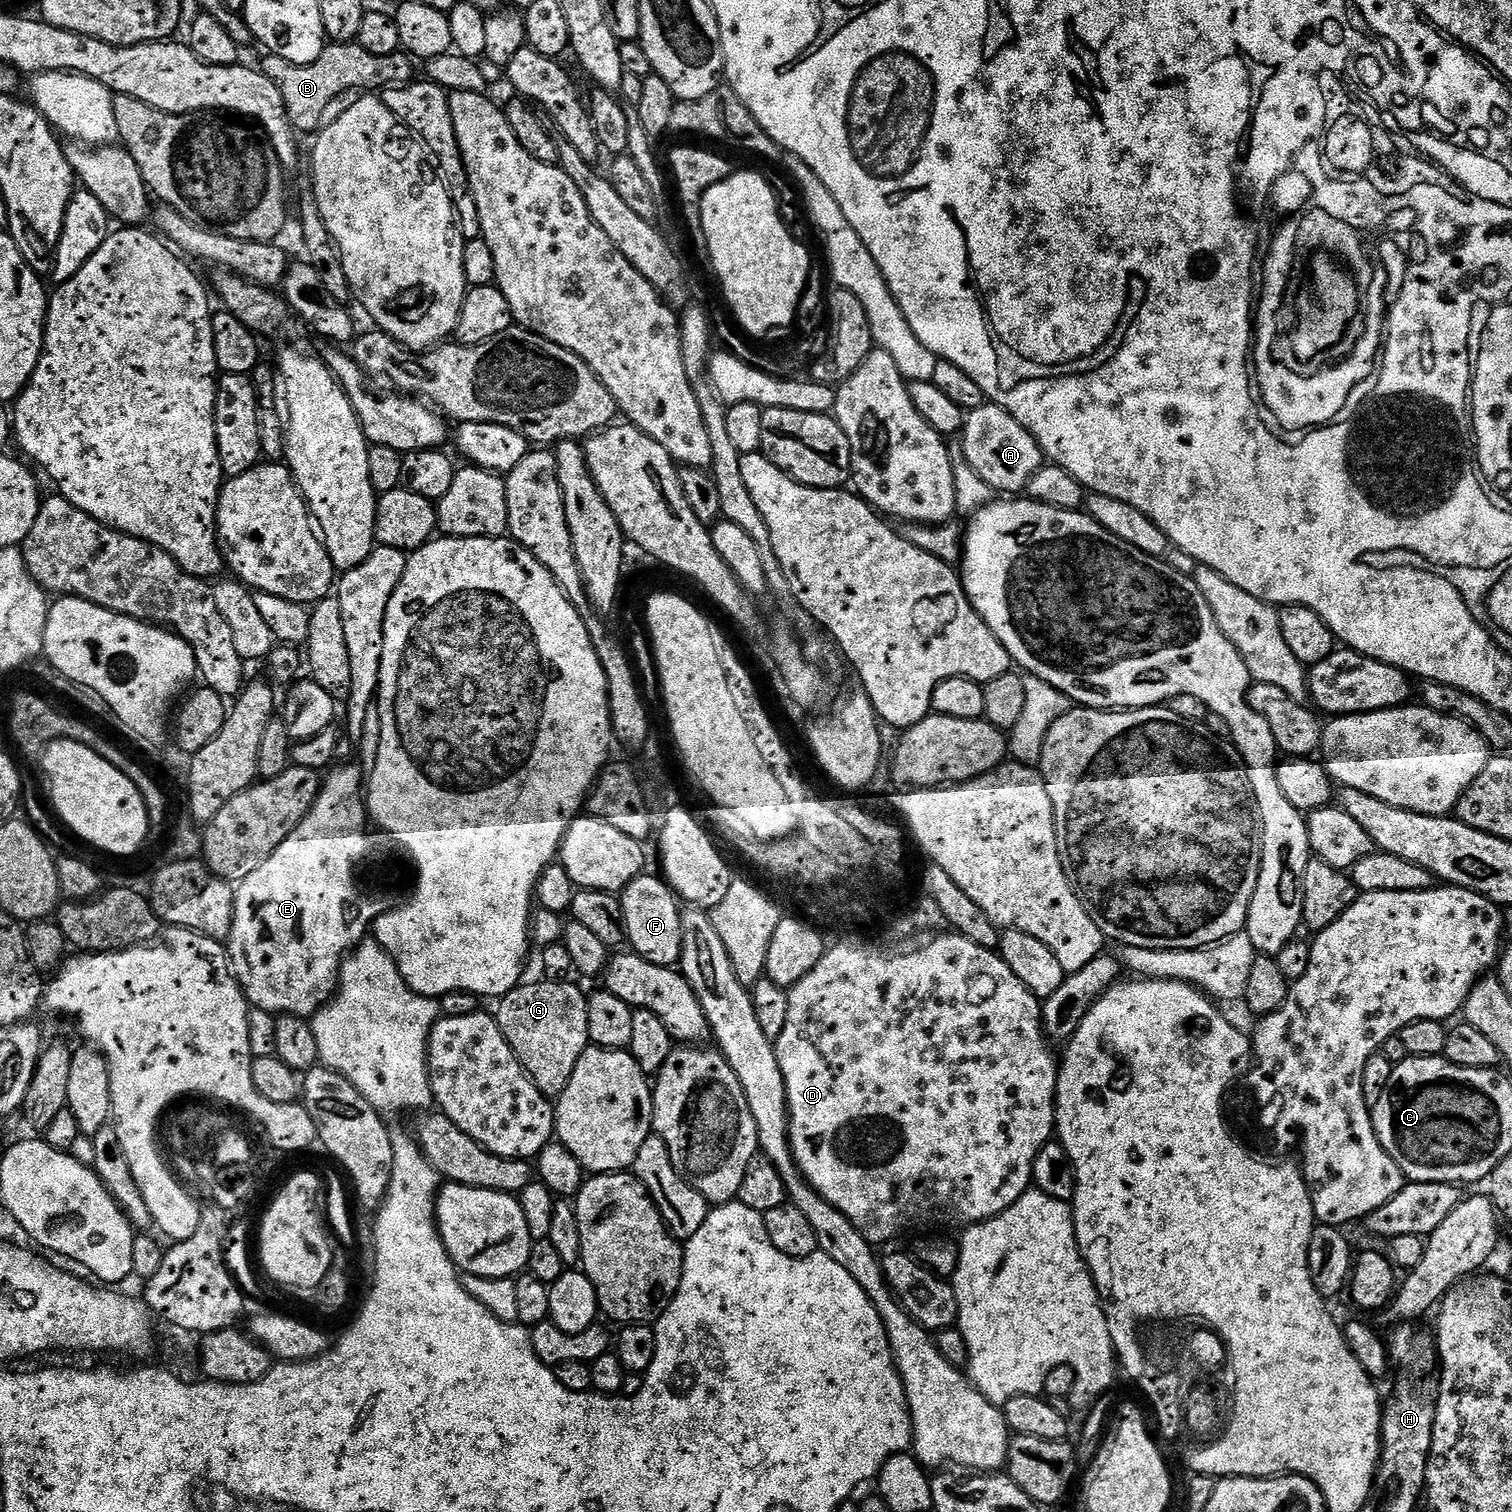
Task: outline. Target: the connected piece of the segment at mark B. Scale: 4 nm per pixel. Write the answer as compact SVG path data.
M357 42L325 43L322 54L309 64L286 62L281 56L265 55L265 60L258 64L259 71L264 73L274 86L278 86L278 94L282 94L282 102L286 106L286 114L297 133L319 133L329 119L328 111L339 96L347 92L352 94L376 94L385 88L410 84L414 79L412 73L413 57L403 51L392 54L370 54Z

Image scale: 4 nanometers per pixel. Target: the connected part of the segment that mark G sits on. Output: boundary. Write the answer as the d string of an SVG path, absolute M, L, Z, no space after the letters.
M541 979L540 984L521 982L514 990L499 997L500 1004L494 1009L494 1015L510 1050L524 1067L524 1072L542 1090L542 1094L549 1098L558 1098L566 1090L570 1082L570 1074L574 1074L574 1066L578 1066L578 1058L590 1047L587 1026L588 996L578 985L562 980Z

